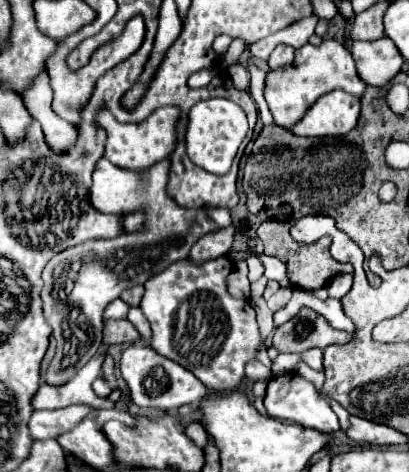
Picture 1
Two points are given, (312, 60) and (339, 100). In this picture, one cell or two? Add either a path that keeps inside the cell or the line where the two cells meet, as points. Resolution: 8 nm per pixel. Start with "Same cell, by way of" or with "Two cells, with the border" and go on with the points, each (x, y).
Two cells, with the border (290, 130), (291, 126), (300, 121), (307, 113), (307, 110), (322, 95), (330, 91), (342, 90), (352, 94), (354, 97), (361, 98)

